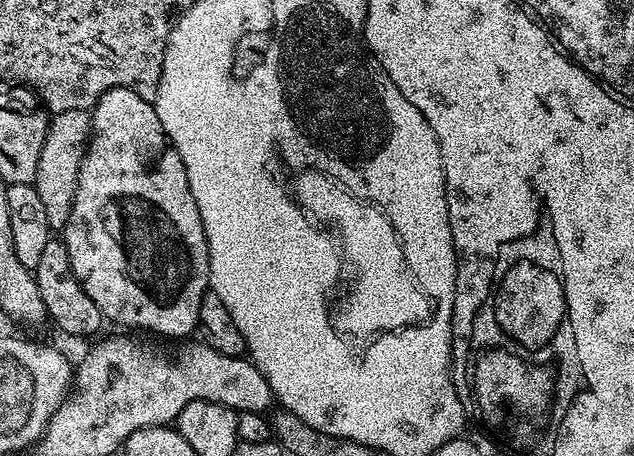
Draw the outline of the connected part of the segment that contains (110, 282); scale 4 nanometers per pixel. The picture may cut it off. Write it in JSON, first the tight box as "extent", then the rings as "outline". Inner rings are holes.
{"extent":[61,88,211,336],"outline":[[[110,88],[99,96],[91,113],[91,139],[87,146],[87,155],[77,178],[77,194],[73,198],[73,210],[69,214],[69,222],[61,230],[63,245],[69,250],[69,262],[73,262],[73,274],[83,283],[85,294],[97,302],[104,317],[108,321],[116,320],[127,328],[144,328],[147,332],[156,332],[159,336],[187,336],[194,333],[199,326],[199,310],[201,298],[209,291],[211,271],[209,270],[209,250],[207,235],[201,222],[201,214],[197,210],[197,202],[191,193],[189,178],[185,166],[181,162],[181,154],[177,154],[171,145],[170,138],[165,134],[161,122],[155,113],[155,105],[150,100],[141,98],[128,88]],[[119,200],[127,200],[127,216],[121,214]]]}

